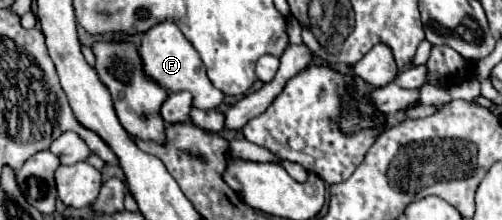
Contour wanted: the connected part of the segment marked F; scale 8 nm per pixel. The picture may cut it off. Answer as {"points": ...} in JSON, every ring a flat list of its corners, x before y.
{"points":[[159,23,151,27,139,47,139,55,143,61,143,71,147,77,151,77,155,83,159,83,167,91,189,91,193,95,193,107,197,109,215,109,223,101,223,93,213,87,205,73,205,65,199,57,199,53,193,49,193,45,183,37,181,29,175,23]]}

